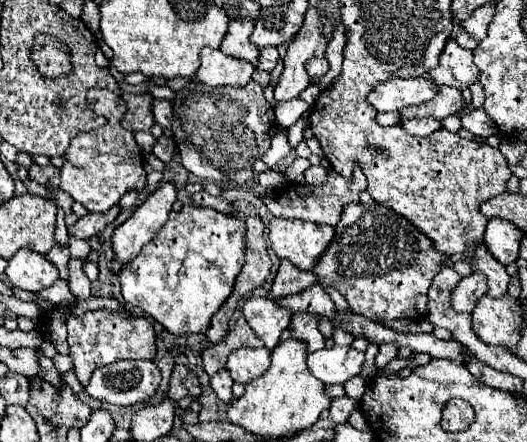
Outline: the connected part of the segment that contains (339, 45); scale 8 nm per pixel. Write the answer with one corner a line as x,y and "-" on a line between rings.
336,23
332,31
332,39
327,44
325,57
329,62
329,70
324,75
324,81
320,83
320,89
326,89
342,71
342,61
344,61
344,45
346,45
346,27
344,23

